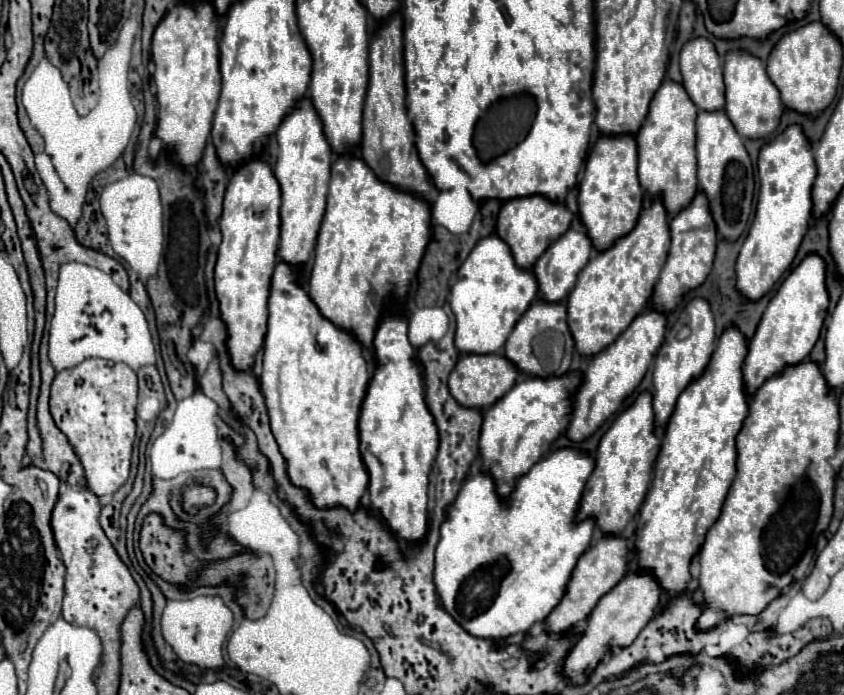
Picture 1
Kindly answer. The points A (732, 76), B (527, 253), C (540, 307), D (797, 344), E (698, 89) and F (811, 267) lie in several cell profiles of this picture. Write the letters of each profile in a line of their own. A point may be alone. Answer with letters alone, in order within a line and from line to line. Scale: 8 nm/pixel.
A
B
C
D F
E

